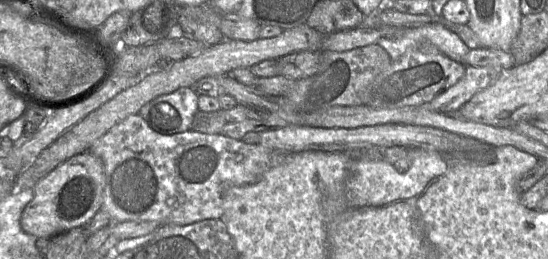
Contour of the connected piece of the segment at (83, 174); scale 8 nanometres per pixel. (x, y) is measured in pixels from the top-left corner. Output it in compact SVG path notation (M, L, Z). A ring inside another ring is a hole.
M89 151L72 156L36 183L34 197L21 216L22 229L36 238L50 239L59 233L83 227L101 208L104 186L104 166L97 156Z

